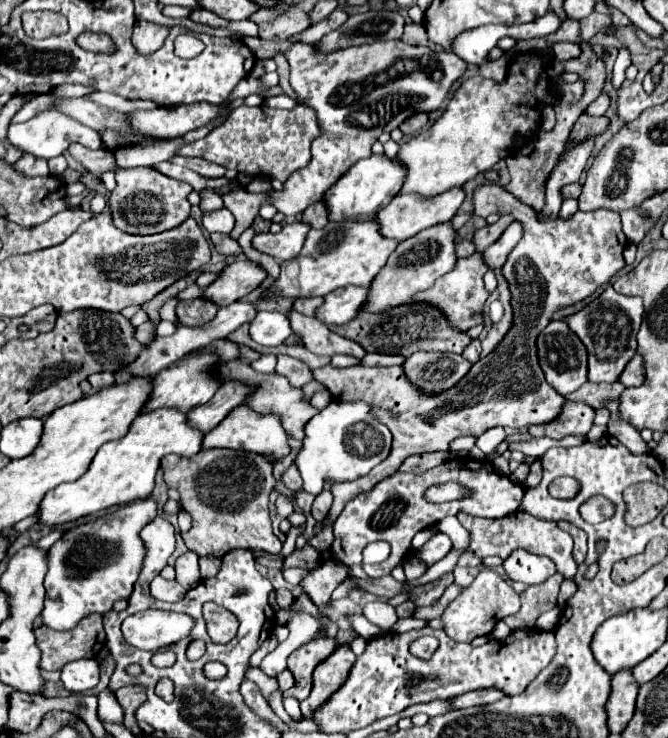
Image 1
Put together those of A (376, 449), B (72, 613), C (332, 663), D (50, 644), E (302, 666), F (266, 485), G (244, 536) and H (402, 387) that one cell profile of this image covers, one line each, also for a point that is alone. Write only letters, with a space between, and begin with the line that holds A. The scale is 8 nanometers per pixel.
A
B
C
D
E
F G
H

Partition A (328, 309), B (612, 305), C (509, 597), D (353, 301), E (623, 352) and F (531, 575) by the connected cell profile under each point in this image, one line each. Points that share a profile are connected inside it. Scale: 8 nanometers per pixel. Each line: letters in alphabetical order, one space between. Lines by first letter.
A D
B E
C
F

